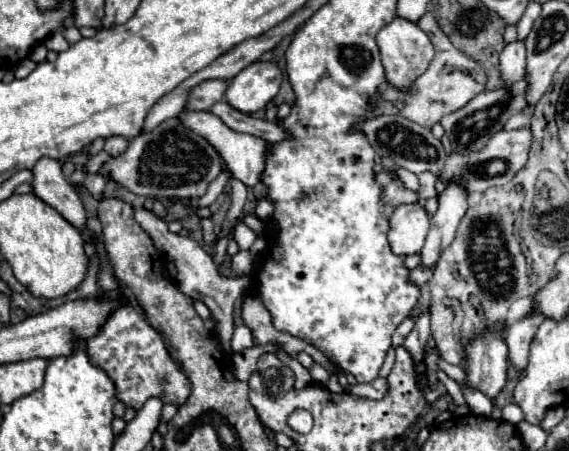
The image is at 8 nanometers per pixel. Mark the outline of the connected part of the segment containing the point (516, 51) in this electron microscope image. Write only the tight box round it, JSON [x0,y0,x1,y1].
[501,42,525,88]

